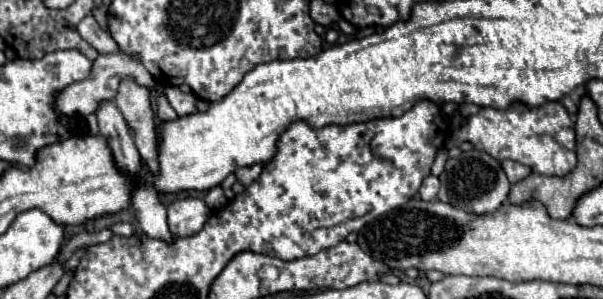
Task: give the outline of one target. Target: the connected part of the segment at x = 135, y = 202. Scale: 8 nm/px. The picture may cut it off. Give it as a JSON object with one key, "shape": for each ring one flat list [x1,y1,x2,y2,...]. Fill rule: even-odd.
{"shape":[[140,184,132,194,132,208,138,214,138,222,150,238,162,238,170,242,170,230,166,224,166,208,160,204,158,194,150,184]]}

